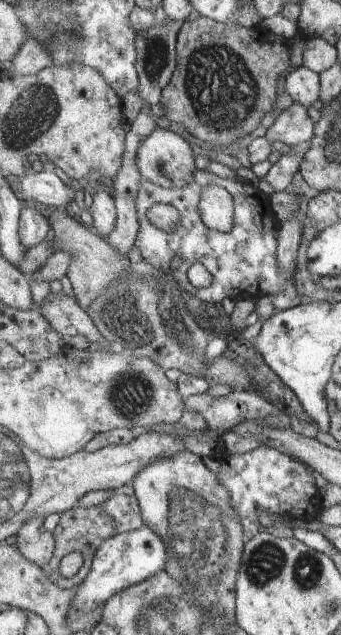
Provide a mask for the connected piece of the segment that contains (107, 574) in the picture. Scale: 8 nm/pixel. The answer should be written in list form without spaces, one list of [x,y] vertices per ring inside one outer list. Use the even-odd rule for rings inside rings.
[[[146,524],[140,529],[108,538],[97,551],[88,577],[78,587],[72,607],[76,611],[94,612],[96,608],[104,607],[119,591],[145,582],[154,574],[165,572],[167,561],[170,560],[167,549],[163,537],[152,526]]]

